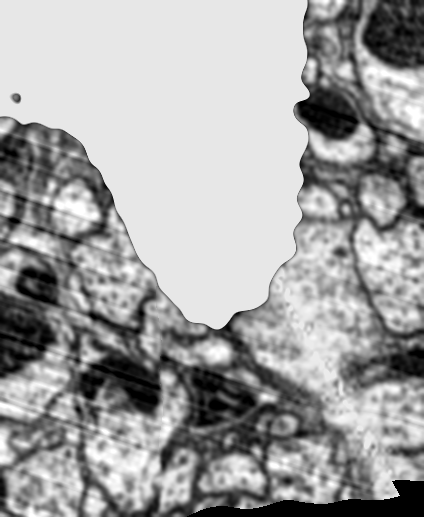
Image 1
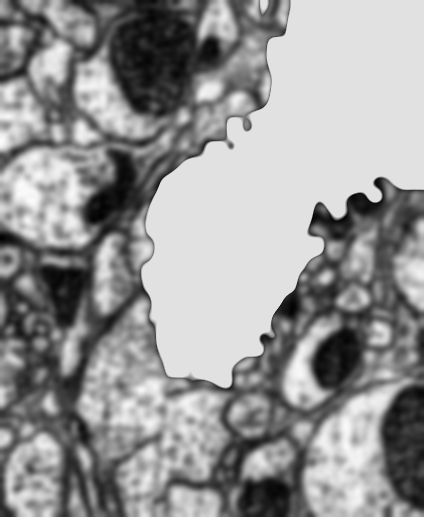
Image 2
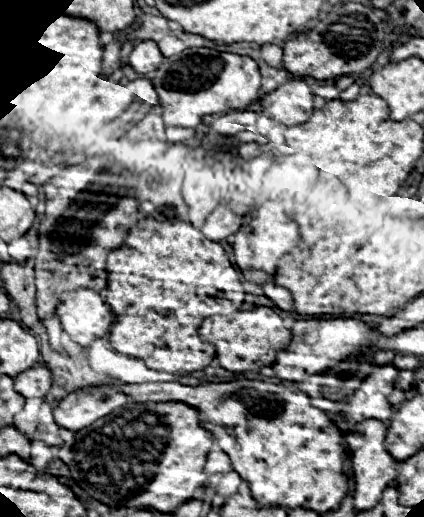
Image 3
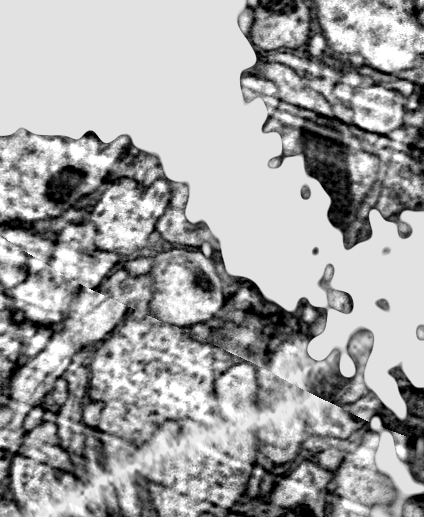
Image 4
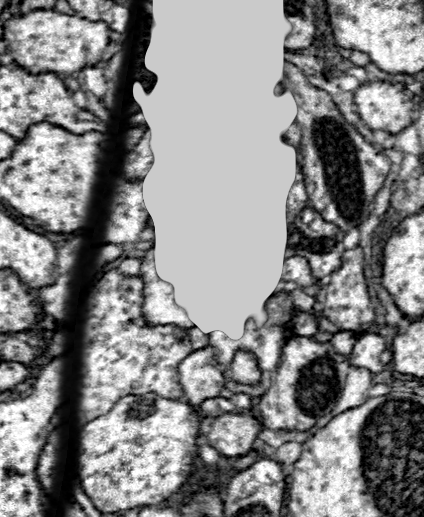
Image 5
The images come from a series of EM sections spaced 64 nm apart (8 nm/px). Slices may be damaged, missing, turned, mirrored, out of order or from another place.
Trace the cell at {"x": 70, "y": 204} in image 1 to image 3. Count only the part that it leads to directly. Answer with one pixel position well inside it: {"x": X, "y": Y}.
{"x": 86, "y": 317}

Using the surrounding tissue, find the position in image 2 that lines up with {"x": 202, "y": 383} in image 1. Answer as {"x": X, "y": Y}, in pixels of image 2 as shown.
{"x": 82, "y": 268}

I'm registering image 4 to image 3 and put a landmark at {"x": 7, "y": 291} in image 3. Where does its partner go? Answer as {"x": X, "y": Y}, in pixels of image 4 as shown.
{"x": 319, "y": 59}

